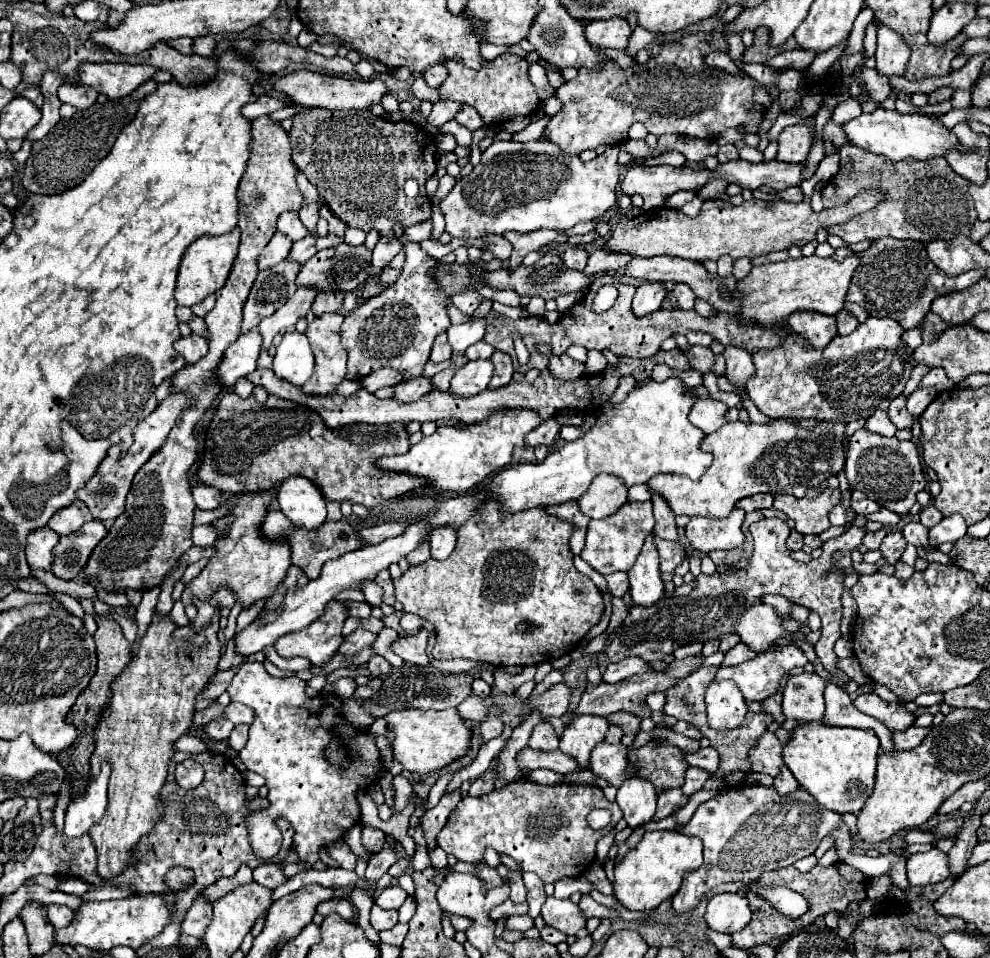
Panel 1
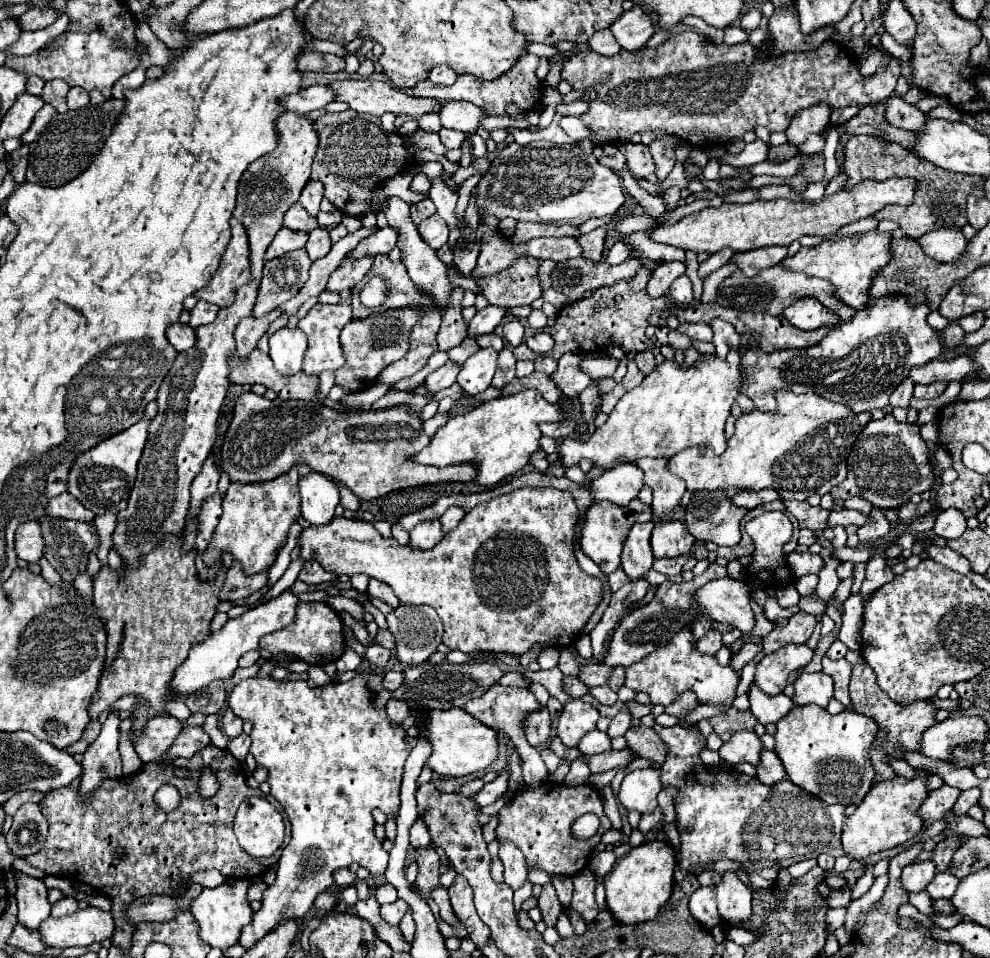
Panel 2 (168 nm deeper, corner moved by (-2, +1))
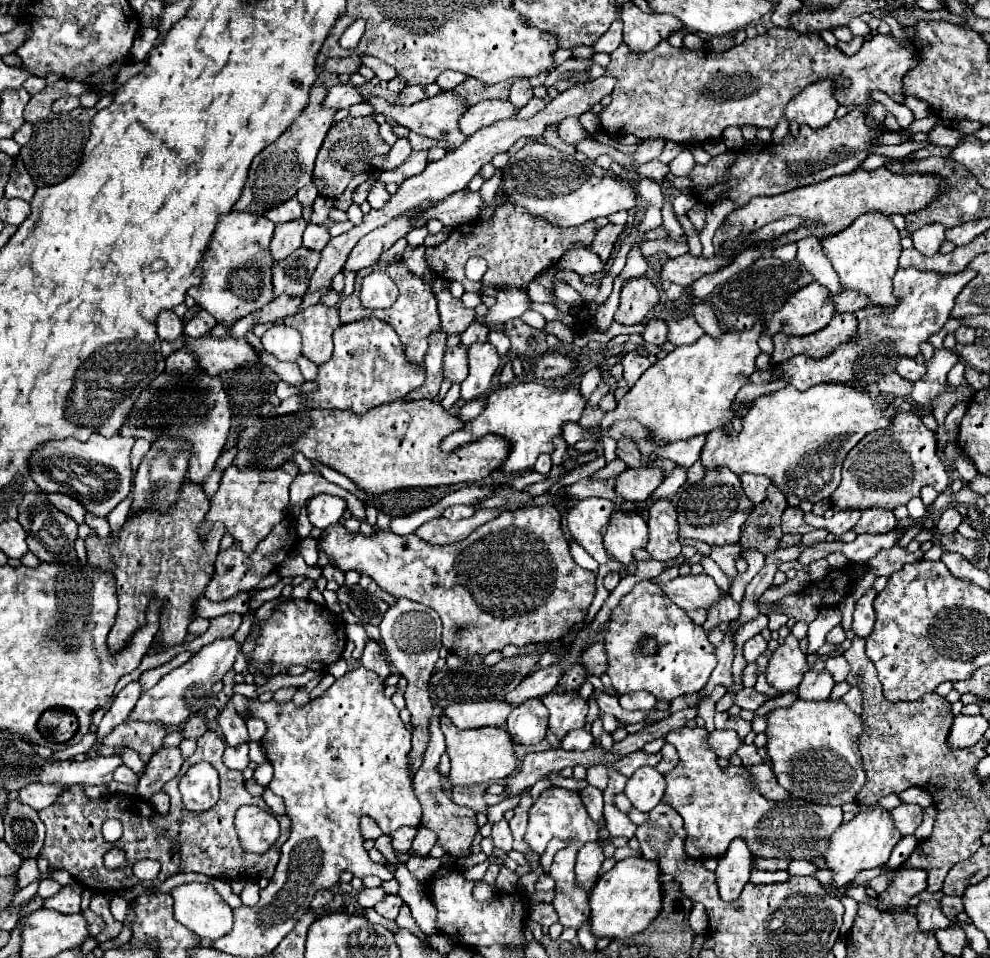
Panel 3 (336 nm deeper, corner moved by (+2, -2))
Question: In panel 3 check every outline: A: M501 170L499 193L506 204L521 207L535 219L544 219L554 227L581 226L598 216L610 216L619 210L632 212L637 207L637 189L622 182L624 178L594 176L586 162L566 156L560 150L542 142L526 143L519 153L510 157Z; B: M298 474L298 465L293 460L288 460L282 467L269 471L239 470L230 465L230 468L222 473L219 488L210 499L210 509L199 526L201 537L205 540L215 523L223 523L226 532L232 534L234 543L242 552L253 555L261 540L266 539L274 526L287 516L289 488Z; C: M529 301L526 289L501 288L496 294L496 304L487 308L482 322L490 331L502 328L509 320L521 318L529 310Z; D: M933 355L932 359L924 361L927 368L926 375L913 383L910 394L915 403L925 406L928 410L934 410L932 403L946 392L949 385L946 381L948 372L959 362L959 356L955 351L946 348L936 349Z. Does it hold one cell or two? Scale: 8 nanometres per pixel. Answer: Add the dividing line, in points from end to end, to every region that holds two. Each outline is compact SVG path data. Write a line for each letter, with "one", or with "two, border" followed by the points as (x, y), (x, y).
A: one
B: one
C: one
D: one

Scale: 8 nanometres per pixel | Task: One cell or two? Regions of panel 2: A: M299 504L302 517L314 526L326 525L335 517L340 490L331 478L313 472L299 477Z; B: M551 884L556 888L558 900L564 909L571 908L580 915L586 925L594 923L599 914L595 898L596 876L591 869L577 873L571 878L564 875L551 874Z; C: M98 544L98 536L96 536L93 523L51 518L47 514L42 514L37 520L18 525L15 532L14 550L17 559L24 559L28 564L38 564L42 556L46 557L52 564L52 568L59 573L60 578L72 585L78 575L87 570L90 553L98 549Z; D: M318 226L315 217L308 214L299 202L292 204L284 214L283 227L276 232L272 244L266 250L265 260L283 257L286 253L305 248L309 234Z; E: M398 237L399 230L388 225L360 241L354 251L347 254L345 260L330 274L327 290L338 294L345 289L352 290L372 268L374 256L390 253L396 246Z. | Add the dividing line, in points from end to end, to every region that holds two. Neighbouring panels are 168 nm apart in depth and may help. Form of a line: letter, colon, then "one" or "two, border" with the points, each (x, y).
A: one
B: two, border (571, 878), (572, 896), (569, 907)
C: two, border (37, 520), (44, 541), (43, 555)
D: two, border (283, 227), (304, 231), (308, 234)
E: two, border (373, 256), (365, 255), (360, 258), (345, 260)

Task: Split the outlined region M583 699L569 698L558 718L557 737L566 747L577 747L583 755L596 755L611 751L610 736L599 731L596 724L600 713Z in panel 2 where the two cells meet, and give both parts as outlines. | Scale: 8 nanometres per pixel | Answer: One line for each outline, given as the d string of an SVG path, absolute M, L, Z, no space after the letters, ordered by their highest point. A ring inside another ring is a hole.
M569 698L559 715L557 737L562 739L566 747L577 747L582 736L597 727L596 724L601 717L594 705L582 700Z
M595 728L582 736L577 749L583 755L596 755L611 751L610 736Z

